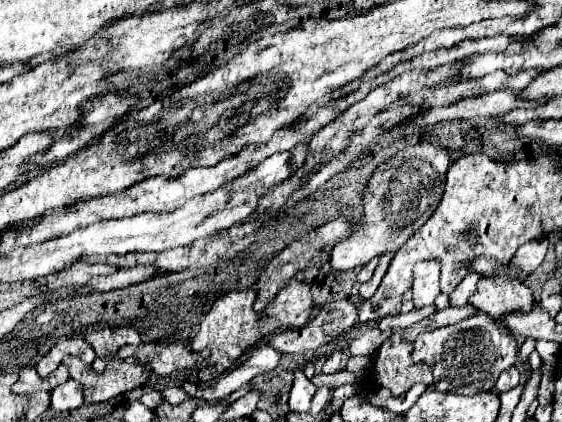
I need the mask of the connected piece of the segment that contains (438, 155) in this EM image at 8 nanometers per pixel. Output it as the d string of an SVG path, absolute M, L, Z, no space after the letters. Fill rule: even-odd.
M417 143L417 145L411 145L411 147L407 147L407 149L403 149L403 151L399 151L399 153L395 153L391 159L387 159L387 161L383 161L373 173L371 173L371 177L367 179L367 185L365 185L365 195L363 195L363 215L361 215L361 219L359 219L359 223L357 225L353 225L353 231L351 231L351 235L343 239L343 241L339 241L335 247L333 247L333 251L331 251L331 255L329 255L329 267L331 269L355 269L355 267L361 267L363 263L367 263L369 259L373 259L373 255L383 255L383 253L395 253L401 245L403 245L403 241L407 239L407 237L411 237L431 215L433 215L433 211L435 211L435 207L437 207L437 203L441 201L441 195L443 195L443 187L445 187L445 173L447 173L447 169L449 169L449 165L451 165L451 159L449 159L449 153L445 151L445 149L441 149L439 145L431 145L431 143ZM363 217L367 217L367 219L371 219L373 223L371 225L365 225L363 227Z

